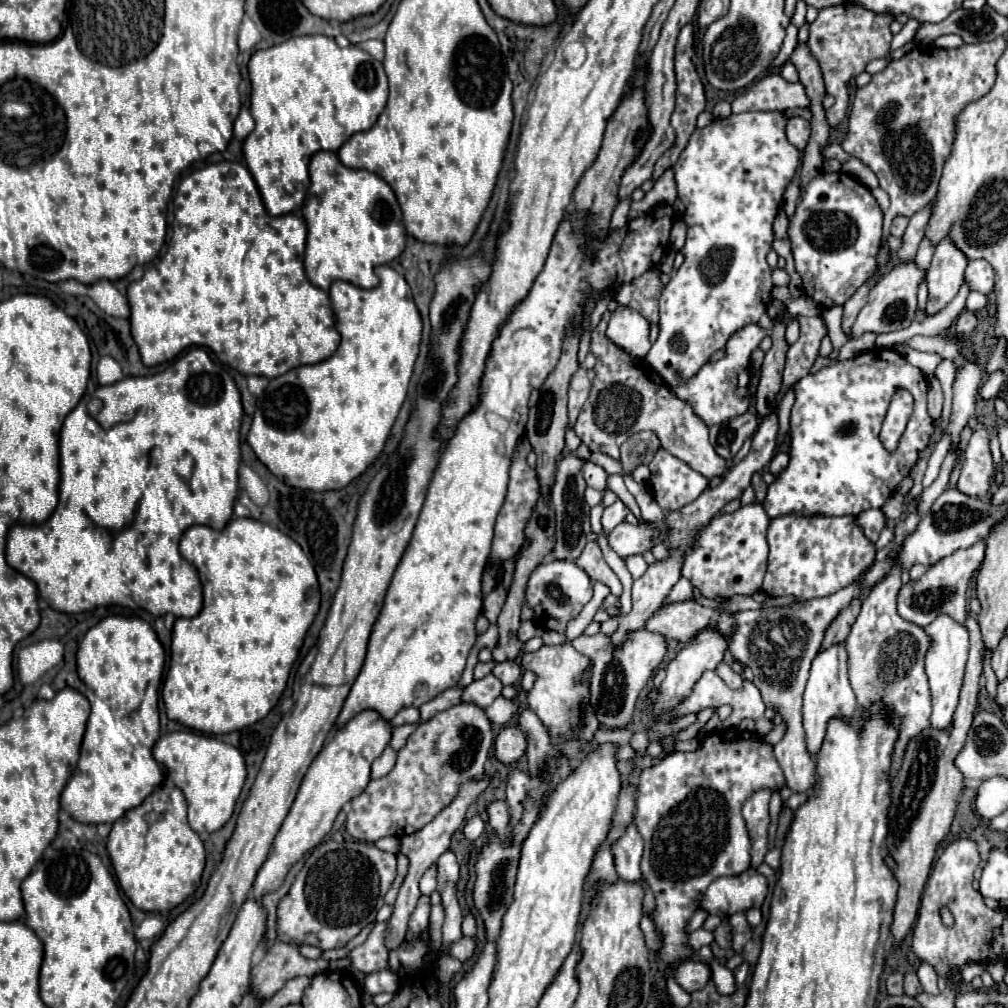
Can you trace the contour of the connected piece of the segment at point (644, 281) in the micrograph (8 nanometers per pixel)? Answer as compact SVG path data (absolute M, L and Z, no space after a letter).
M650 269L642 277L634 279L628 285L622 285L616 291L616 301L630 309L636 309L648 323L658 323L658 299L662 295L660 271Z

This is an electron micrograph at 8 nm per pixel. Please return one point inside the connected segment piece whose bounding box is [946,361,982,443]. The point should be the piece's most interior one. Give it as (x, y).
(967, 383)

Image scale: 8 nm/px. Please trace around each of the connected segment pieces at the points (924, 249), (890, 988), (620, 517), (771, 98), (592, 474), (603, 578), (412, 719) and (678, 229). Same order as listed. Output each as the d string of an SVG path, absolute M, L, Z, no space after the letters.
M922 239L920 249L918 249L918 255L916 255L916 261L914 261L914 263L918 265L920 271L928 271L930 261L932 261L932 255L934 255L934 247L932 247L932 243L930 243L928 239Z
M892 973L886 979L886 991L888 991L888 995L902 995L904 993L904 989L902 989L902 973Z
M616 501L610 507L606 507L604 515L602 515L602 533L612 531L618 523L624 521L626 515L628 515L628 509L626 509L626 505L622 501Z
M768 73L764 79L754 81L750 89L732 101L732 113L746 111L784 111L808 107L810 99L802 83L788 83L780 73Z
M590 461L584 465L584 479L586 479L588 487L594 487L598 491L602 491L606 487L606 471Z
M588 543L582 551L582 555L576 559L576 563L578 563L578 567L582 567L588 573L590 581L600 581L600 583L608 585L612 595L616 595L616 597L622 595L622 583L616 577L616 573L610 569L610 565L604 561L598 543Z
M408 707L408 709L402 709L392 719L392 725L395 727L406 725L406 724L415 724L420 720L420 713L418 708Z
M678 219L672 227L672 233L670 233L670 245L674 251L680 251L684 241L686 241L686 223L682 219Z

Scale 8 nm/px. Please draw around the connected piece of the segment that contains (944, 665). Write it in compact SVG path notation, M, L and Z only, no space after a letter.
M938 615L938 619L934 619L934 623L922 627L922 629L930 637L930 647L926 651L926 675L928 675L930 691L932 691L930 723L936 729L946 729L952 723L952 717L954 717L954 711L958 705L964 665L966 665L966 657L968 657L968 631L956 619L950 619L950 615Z

